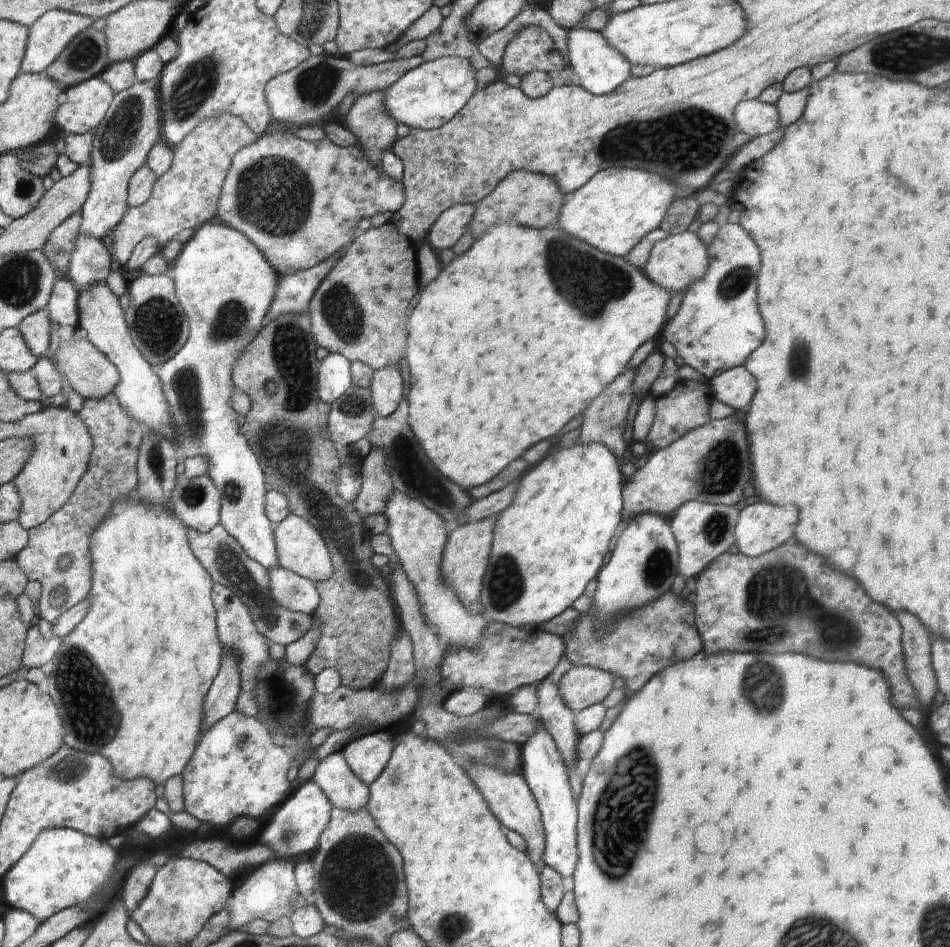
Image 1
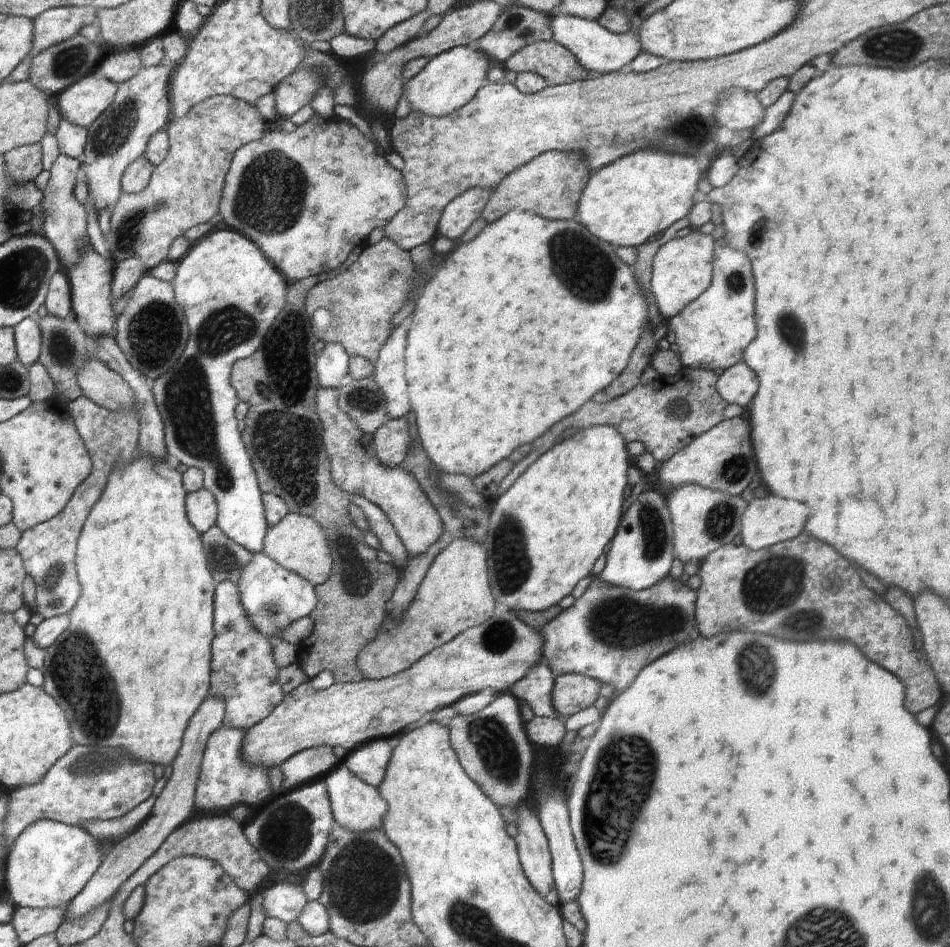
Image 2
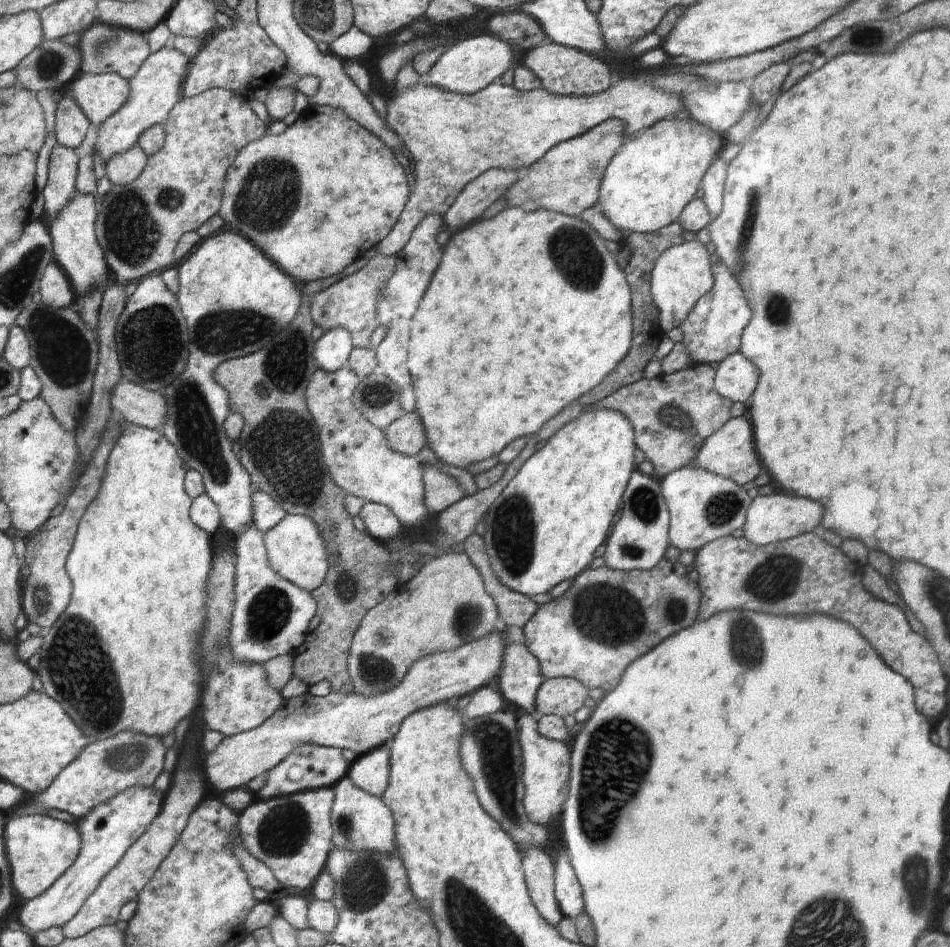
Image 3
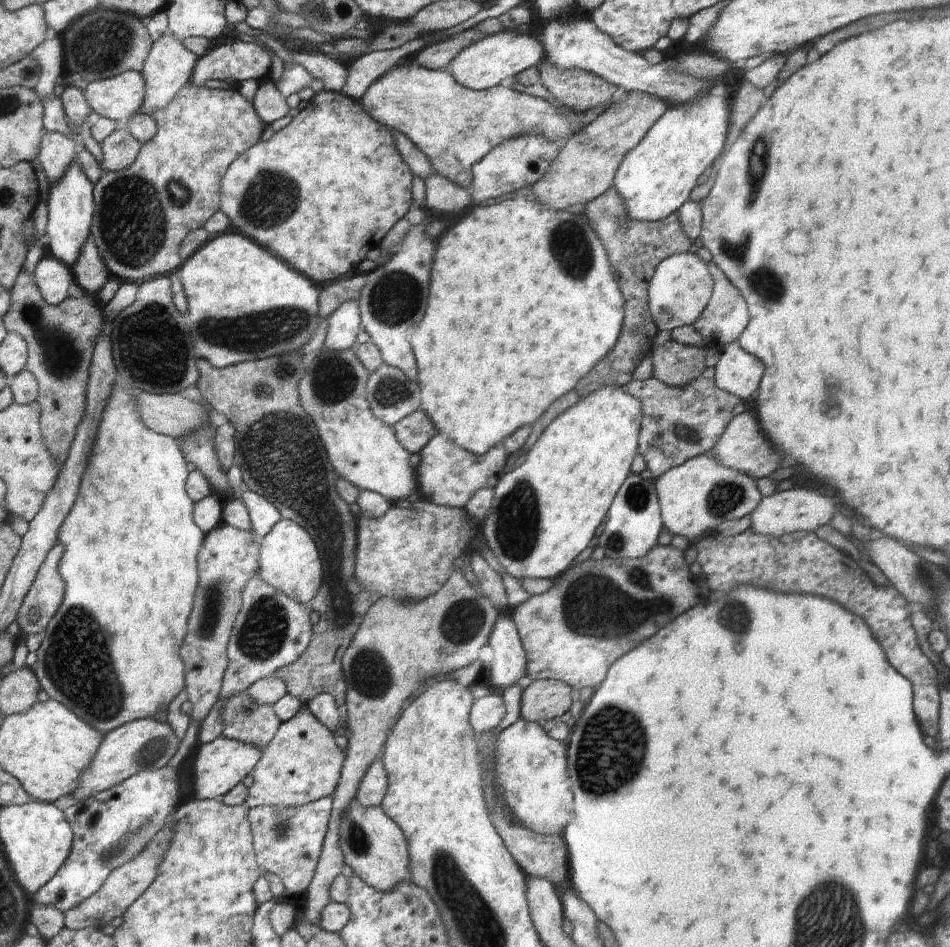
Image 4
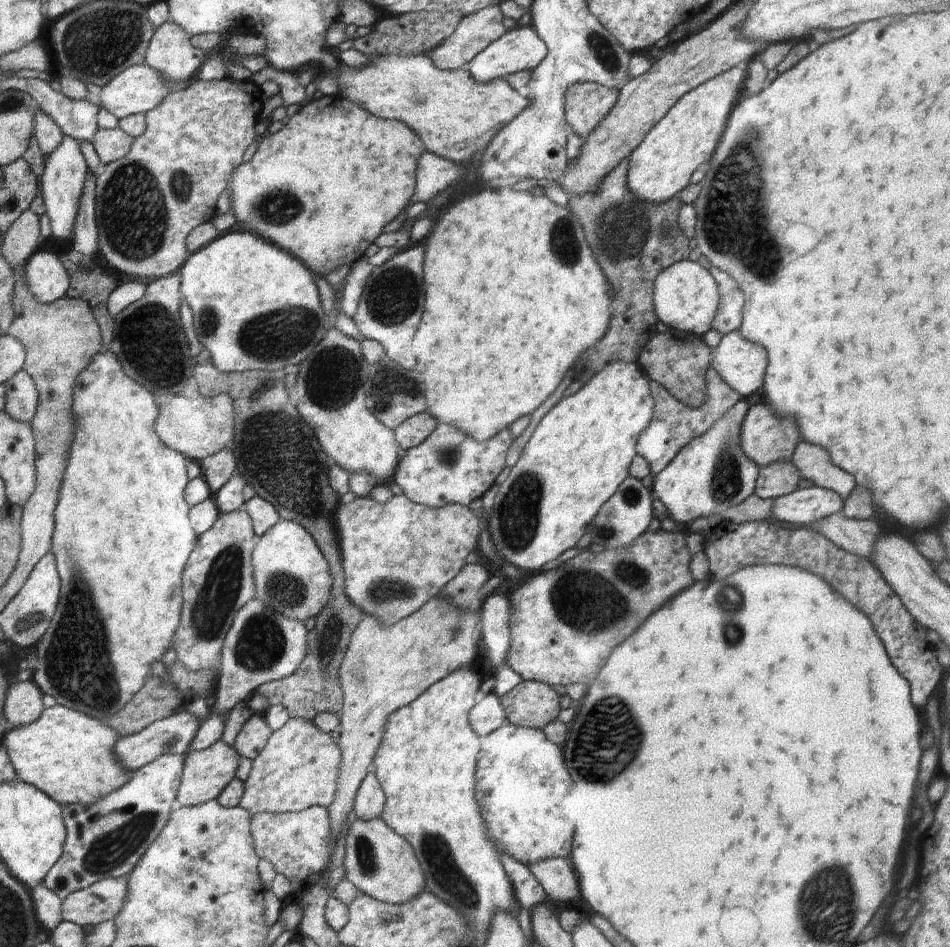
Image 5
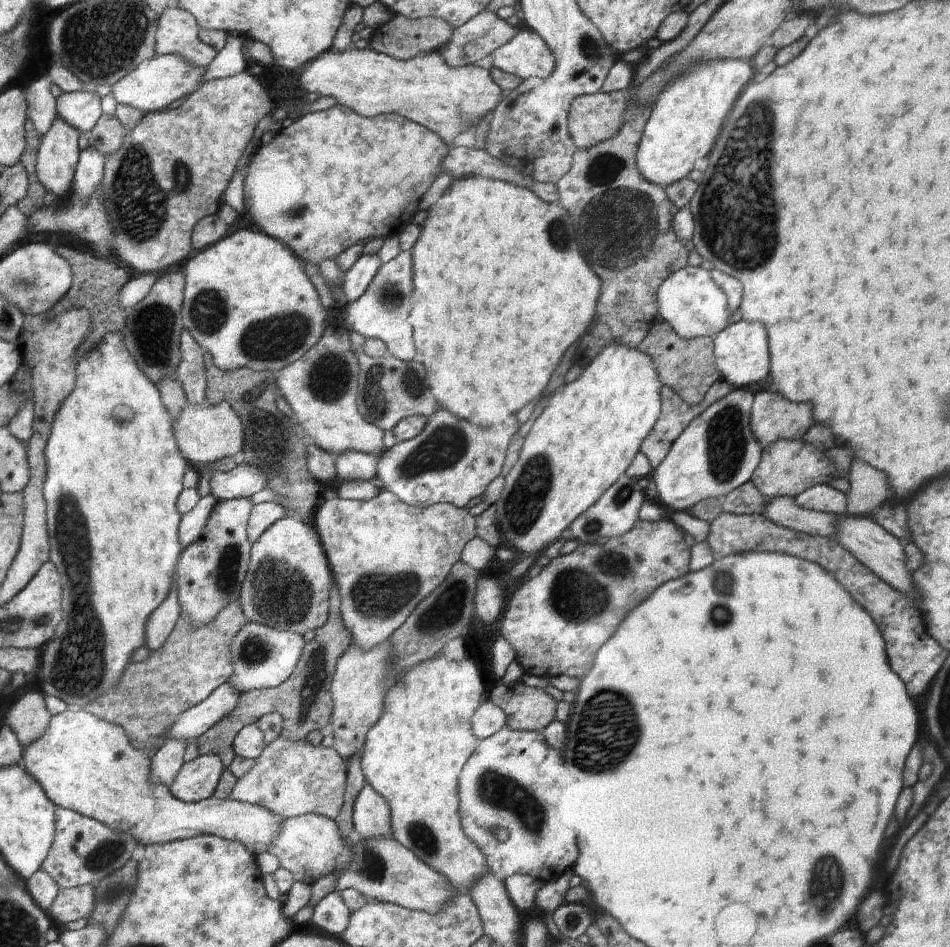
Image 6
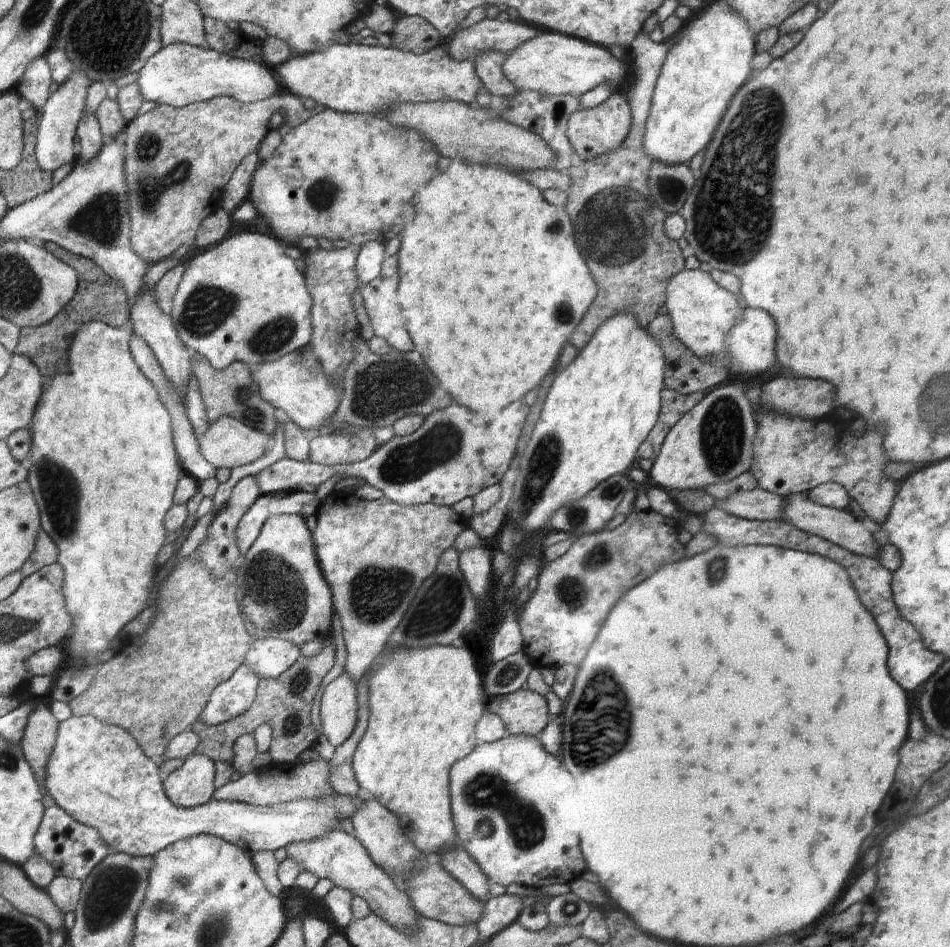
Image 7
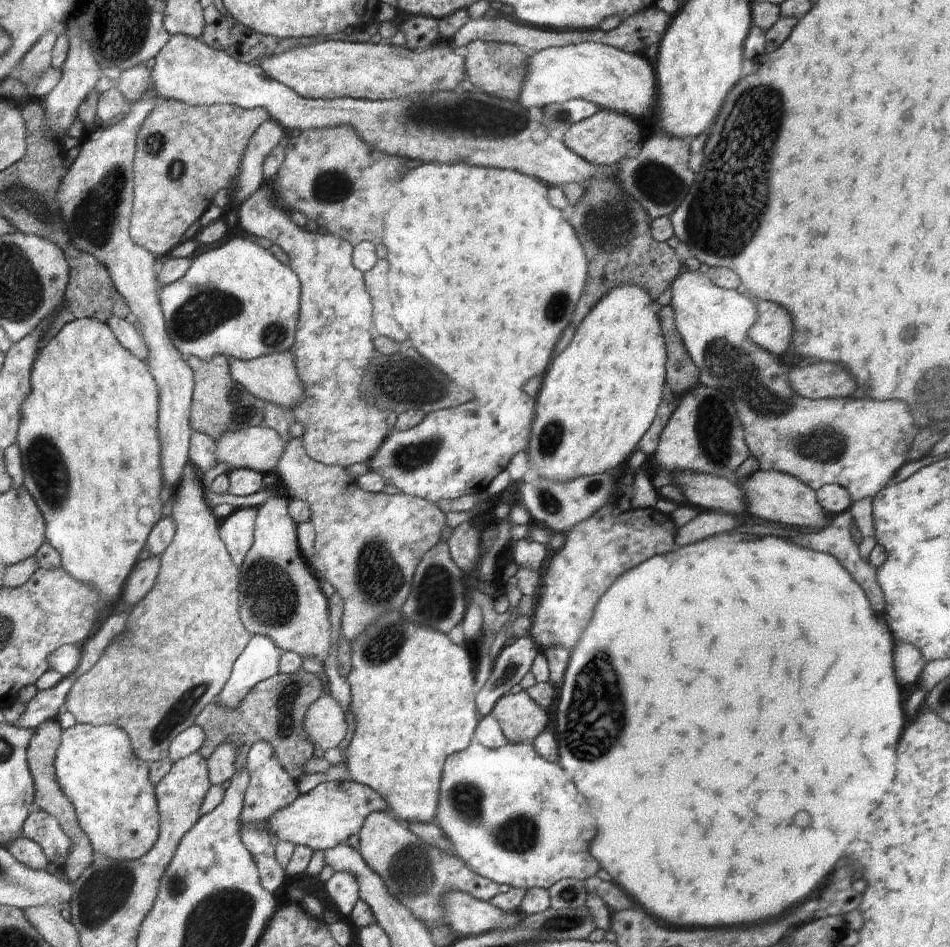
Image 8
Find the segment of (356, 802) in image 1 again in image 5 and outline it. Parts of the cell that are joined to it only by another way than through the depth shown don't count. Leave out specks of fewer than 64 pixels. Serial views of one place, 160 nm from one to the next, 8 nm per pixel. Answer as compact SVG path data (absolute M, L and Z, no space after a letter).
M352 819L347 832L344 855L345 878L360 893L380 902L399 905L416 898L425 890L425 876L414 849L403 836L398 836L382 819Z

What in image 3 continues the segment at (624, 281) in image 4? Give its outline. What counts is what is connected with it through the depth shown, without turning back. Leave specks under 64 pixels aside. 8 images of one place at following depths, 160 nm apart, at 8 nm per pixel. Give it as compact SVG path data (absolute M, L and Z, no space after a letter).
M678 221L670 223L668 226L662 227L659 231L651 233L637 233L630 231L620 231L624 245L632 248L632 256L628 262L625 277L631 290L631 305L633 312L633 337L631 345L626 356L606 375L596 387L591 391L585 392L577 401L586 408L596 405L599 400L606 398L620 387L635 383L643 377L646 364L652 358L654 352L658 348L660 341L665 335L663 328L659 323L659 312L652 300L651 295L651 277L653 267L659 256L670 247L681 245L685 240L682 237L683 228Z

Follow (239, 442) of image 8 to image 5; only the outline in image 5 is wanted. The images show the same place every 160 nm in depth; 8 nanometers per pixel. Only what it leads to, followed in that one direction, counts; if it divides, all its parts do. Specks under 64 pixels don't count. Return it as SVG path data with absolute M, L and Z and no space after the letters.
M226 392L196 399L177 394L166 406L160 407L155 428L165 445L200 462L228 448L236 437L234 401Z

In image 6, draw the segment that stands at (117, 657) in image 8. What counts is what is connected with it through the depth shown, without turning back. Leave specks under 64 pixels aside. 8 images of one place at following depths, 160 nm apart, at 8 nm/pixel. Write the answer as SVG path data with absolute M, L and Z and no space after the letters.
M239 599L231 600L210 622L201 627L195 627L192 619L186 613L182 613L181 608L181 614L175 627L169 632L166 642L159 649L150 651L145 660L130 662L118 687L100 695L84 710L95 713L109 723L120 725L127 731L131 744L151 756L167 742L171 736L171 728L184 711L208 699L218 687L231 679L234 674L231 644L247 623Z

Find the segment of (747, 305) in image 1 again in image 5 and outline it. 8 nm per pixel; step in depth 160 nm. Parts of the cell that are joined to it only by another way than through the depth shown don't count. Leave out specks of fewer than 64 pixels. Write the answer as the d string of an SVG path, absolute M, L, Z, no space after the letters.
M712 267L710 275L716 282L719 293L719 306L713 318L711 329L720 334L728 335L740 329L745 304L744 294L738 287L736 280L726 272Z

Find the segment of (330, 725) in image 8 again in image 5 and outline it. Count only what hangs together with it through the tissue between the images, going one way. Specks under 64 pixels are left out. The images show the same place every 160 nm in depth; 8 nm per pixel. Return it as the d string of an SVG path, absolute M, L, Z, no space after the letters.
M443 592L432 597L420 610L417 610L415 613L412 613L410 616L403 618L400 622L394 623L393 625L386 626L382 625L381 622L371 616L362 616L362 620L358 623L358 626L352 632L352 636L349 638L349 643L346 649L346 654L341 662L341 667L339 670L339 683L343 692L343 707L341 712L338 714L339 726L338 726L338 736L336 743L341 750L341 767L340 774L338 779L337 793L334 799L334 802L327 808L330 817L331 824L331 852L329 853L329 860L331 859L331 854L333 853L333 844L337 839L337 834L341 829L341 826L348 821L348 818L353 818L353 802L356 791L362 782L362 779L367 775L367 772L373 764L373 758L378 750L382 735L384 734L384 727L388 718L388 715L391 715L393 712L396 712L399 708L408 706L413 700L416 700L417 696L420 696L420 693L423 693L429 686L432 686L435 682L438 682L440 679L443 679L444 676L449 675L452 671L455 671L458 667L461 667L462 664L467 664L472 667L472 662L475 658L476 648L478 648L479 642L481 640L481 610L477 608L469 609L460 609L455 608L450 605L447 599L443 596Z

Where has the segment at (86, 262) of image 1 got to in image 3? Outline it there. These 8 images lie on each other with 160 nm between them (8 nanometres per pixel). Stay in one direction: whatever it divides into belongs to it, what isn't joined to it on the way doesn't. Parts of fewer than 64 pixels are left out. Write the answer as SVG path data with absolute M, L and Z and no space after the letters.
M55 143L48 162L48 179L43 189L43 219L51 223L61 208L78 192L75 180L79 158L71 148Z

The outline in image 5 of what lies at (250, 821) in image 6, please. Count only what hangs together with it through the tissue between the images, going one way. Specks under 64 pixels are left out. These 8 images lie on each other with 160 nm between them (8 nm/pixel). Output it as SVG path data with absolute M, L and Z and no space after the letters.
M56 703L32 724L10 729L4 744L17 780L40 789L60 804L91 805L122 788L134 776L115 753L119 738L116 729L96 717Z

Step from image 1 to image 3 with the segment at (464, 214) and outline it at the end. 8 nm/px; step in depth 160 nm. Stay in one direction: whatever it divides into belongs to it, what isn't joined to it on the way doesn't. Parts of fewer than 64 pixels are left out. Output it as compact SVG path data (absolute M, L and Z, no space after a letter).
M494 167L484 171L478 178L469 182L462 192L456 197L452 206L443 215L444 225L452 226L452 228L467 227L470 222L475 223L480 220L484 210L493 202L496 202L507 190L517 181L520 180L526 173L528 168L500 168Z

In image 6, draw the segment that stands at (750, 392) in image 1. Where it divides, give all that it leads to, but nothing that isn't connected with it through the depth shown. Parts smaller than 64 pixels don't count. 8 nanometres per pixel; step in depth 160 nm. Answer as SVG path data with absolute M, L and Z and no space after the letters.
M741 319L729 324L713 340L713 349L722 380L728 381L732 388L740 389L741 386L756 384L764 380L771 371L768 335L764 323Z

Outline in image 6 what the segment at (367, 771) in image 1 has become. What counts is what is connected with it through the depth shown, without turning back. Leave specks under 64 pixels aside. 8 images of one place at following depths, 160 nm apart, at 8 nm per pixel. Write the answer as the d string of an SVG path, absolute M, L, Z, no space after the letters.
M364 783L353 804L353 832L359 839L391 836L391 812L385 798Z

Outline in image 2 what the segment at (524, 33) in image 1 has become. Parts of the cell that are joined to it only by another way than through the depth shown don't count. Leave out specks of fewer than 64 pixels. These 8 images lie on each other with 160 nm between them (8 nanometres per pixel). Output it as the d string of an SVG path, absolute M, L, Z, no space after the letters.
M554 40L534 41L505 62L506 70L539 74L548 85L560 85L603 75L582 68L572 52Z

